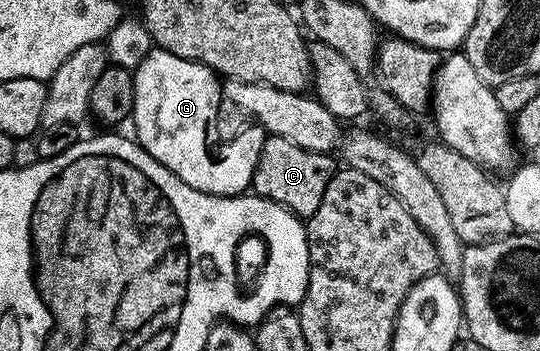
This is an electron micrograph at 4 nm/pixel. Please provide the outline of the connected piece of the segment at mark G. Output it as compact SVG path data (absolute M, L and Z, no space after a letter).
M155 47L154 52L147 54L143 60L137 61L134 73L134 110L132 113L133 135L142 149L156 162L160 162L176 178L180 178L188 186L213 196L241 196L253 185L256 162L260 158L260 150L267 138L267 131L261 126L250 126L239 134L235 140L226 140L222 148L214 148L218 144L218 107L223 107L224 97L219 77L206 65L180 58L162 48Z

